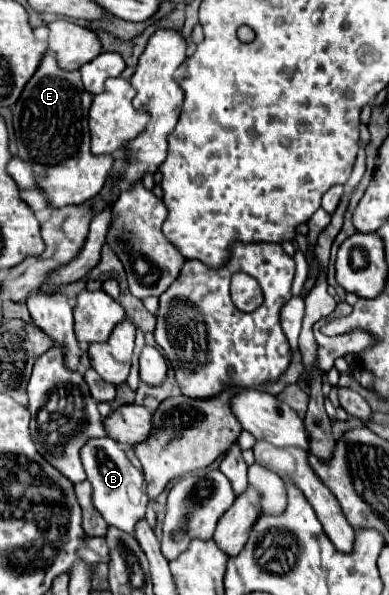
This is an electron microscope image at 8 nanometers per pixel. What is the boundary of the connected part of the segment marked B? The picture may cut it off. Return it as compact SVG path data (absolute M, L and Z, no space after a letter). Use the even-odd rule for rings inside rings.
M109 437L87 439L81 447L81 461L87 473L89 483L93 485L93 505L105 517L109 525L133 533L133 527L139 519L145 517L145 507L149 497L143 489L143 475L129 461L123 445Z

